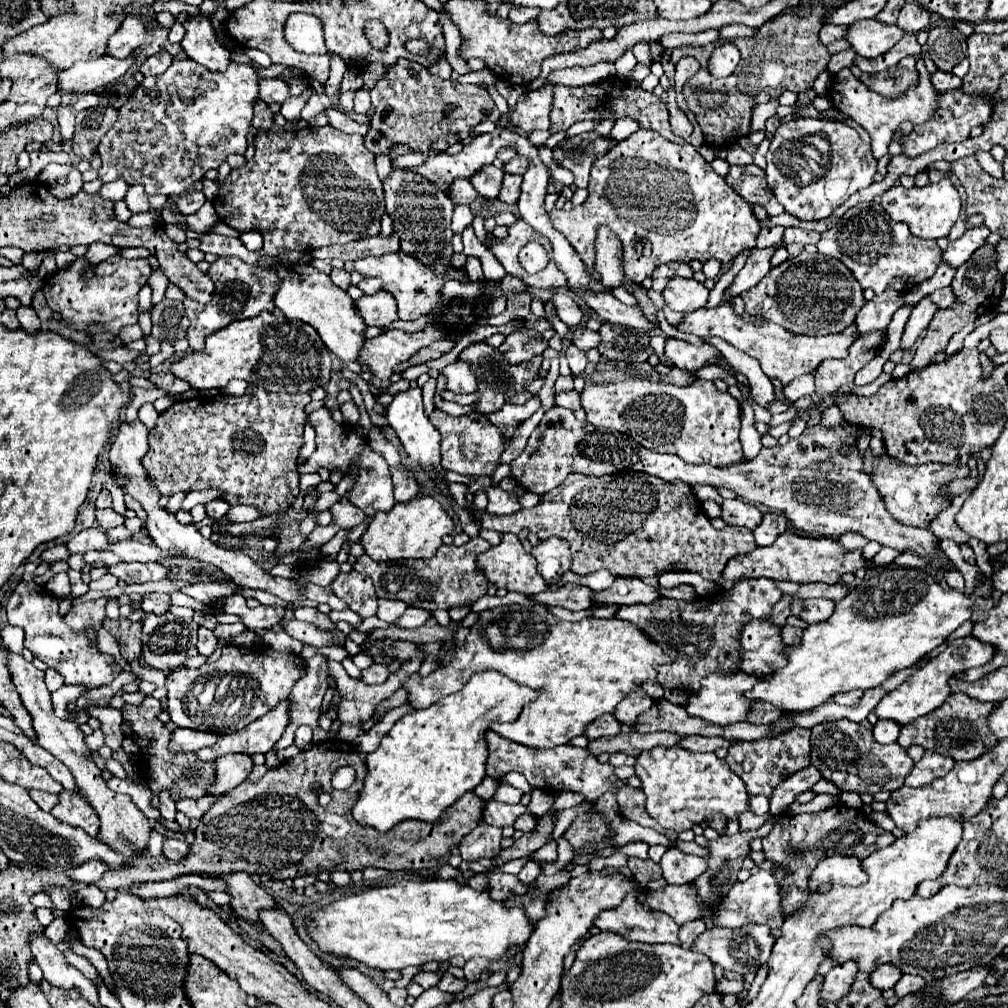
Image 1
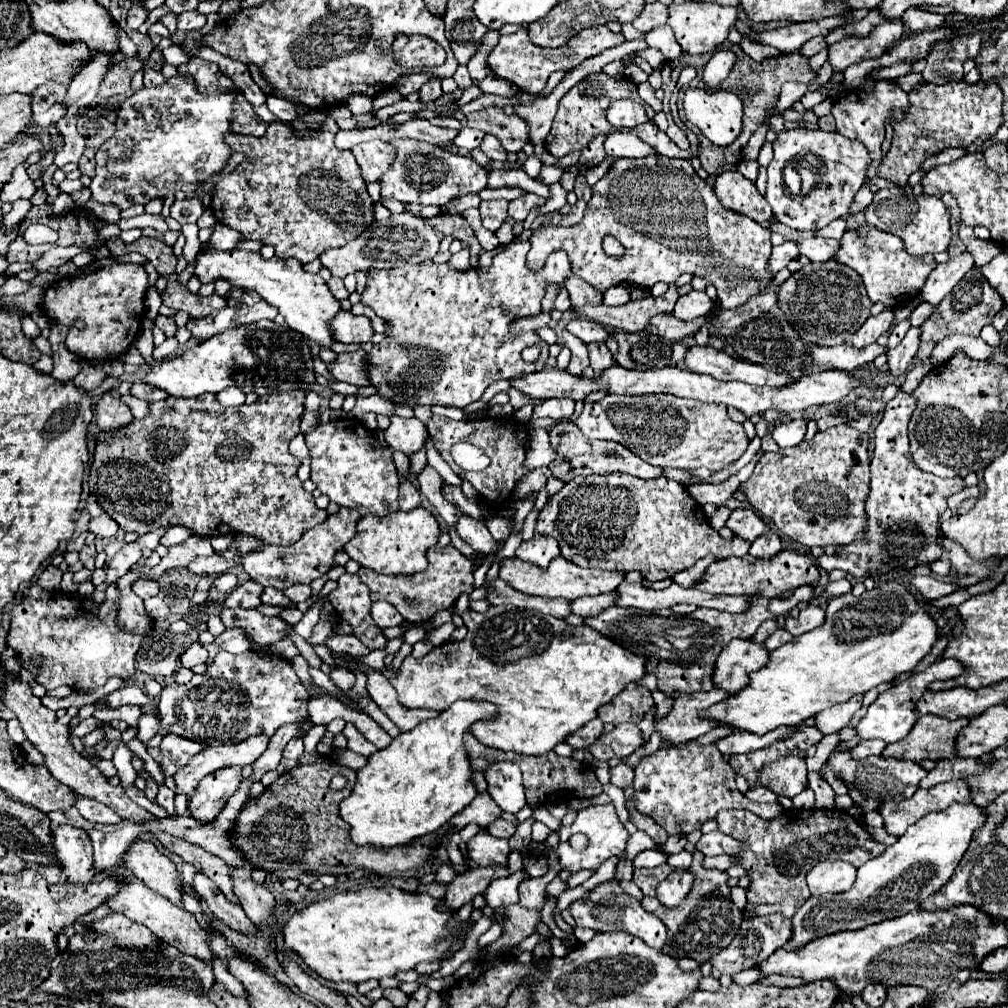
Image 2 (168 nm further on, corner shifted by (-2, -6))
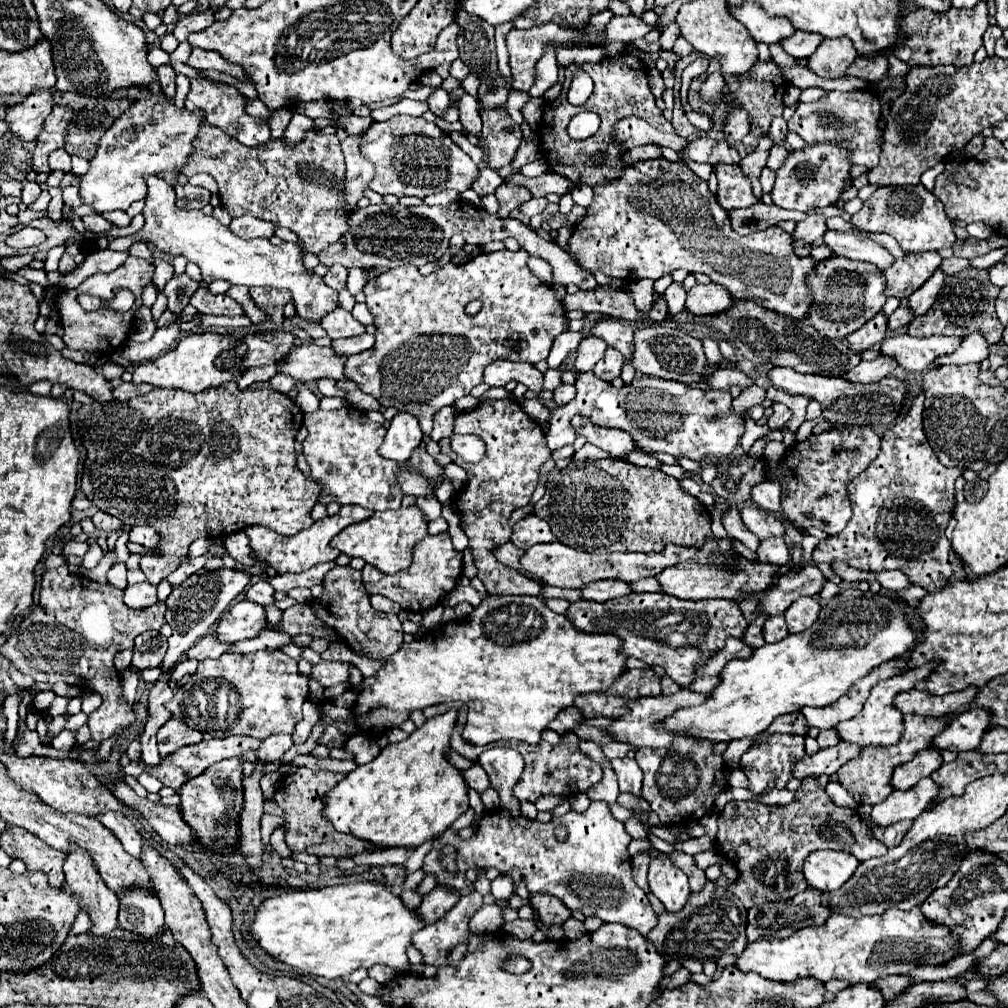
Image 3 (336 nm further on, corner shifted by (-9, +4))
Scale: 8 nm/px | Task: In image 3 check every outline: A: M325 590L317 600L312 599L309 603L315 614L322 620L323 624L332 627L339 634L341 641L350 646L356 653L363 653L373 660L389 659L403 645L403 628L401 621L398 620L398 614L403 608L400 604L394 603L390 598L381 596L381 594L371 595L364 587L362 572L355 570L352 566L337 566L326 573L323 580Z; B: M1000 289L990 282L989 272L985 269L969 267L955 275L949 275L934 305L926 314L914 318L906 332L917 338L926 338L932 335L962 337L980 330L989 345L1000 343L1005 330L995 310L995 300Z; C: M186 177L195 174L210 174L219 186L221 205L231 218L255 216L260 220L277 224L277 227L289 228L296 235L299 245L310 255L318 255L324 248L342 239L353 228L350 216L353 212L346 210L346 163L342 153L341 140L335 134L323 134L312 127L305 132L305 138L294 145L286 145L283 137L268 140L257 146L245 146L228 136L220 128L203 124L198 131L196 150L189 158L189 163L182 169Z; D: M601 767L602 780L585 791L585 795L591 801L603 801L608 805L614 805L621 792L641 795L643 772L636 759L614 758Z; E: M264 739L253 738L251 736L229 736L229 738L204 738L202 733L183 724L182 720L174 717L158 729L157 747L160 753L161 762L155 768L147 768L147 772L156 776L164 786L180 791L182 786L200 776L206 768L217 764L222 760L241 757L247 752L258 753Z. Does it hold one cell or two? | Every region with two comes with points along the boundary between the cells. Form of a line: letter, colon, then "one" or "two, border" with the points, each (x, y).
A: two, border (371, 595), (369, 601), (375, 609), (396, 615)
B: one
C: one
D: two, border (608, 761), (615, 777), (620, 793)
E: two, border (203, 739), (196, 743), (182, 746), (161, 759)

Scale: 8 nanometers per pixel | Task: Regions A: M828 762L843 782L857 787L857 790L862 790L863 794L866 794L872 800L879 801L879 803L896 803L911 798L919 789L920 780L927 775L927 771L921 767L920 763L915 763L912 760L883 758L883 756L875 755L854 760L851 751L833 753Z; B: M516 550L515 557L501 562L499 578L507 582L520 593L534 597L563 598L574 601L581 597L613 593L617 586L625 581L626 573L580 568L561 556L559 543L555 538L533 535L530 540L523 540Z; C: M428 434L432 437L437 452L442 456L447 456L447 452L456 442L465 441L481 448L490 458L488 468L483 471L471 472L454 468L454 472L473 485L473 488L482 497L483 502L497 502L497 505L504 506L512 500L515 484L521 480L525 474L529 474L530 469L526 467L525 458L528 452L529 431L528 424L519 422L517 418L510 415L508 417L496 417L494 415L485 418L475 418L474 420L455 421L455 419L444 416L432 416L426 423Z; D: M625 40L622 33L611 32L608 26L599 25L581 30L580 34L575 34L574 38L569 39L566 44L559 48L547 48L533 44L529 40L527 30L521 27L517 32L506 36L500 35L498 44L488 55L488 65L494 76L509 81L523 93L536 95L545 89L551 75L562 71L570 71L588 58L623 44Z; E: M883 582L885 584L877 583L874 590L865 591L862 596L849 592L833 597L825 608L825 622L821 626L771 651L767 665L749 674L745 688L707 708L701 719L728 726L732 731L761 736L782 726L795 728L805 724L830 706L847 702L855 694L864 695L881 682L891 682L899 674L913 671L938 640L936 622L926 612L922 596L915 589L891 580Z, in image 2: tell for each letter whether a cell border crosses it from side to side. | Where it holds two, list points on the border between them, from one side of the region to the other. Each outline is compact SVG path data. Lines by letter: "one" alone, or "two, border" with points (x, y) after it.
A: one
B: two, border (560, 555), (555, 556), (544, 568), (531, 561), (515, 557)
C: one
D: one
E: one

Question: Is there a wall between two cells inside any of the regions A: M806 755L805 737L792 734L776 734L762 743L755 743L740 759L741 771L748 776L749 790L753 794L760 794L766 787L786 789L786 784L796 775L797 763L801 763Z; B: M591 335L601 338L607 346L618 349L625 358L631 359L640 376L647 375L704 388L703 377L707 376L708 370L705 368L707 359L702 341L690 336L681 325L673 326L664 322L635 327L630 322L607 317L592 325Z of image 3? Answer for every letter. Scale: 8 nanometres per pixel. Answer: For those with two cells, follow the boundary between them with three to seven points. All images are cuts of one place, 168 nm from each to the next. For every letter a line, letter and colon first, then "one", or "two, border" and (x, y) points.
A: one
B: two, border (635, 327), (632, 333), (632, 359)

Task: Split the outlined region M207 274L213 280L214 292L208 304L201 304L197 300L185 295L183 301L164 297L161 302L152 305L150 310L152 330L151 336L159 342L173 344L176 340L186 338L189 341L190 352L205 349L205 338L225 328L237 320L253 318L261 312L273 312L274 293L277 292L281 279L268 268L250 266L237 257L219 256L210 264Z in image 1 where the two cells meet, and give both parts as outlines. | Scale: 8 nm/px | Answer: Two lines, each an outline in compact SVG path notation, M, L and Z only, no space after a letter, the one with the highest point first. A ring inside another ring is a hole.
M219 256L210 265L211 268L207 274L214 283L212 300L208 304L201 304L197 300L190 299L190 296L185 295L185 299L183 299L185 313L190 321L186 336L190 352L205 349L205 338L221 328L225 328L228 324L237 320L253 318L264 311L273 312L273 309L276 308L274 293L281 285L281 279L274 271L269 271L262 265L250 266L240 258L231 256Z
M164 297L161 302L152 305L150 314L152 338L169 344L186 338L190 321L186 316L183 301Z

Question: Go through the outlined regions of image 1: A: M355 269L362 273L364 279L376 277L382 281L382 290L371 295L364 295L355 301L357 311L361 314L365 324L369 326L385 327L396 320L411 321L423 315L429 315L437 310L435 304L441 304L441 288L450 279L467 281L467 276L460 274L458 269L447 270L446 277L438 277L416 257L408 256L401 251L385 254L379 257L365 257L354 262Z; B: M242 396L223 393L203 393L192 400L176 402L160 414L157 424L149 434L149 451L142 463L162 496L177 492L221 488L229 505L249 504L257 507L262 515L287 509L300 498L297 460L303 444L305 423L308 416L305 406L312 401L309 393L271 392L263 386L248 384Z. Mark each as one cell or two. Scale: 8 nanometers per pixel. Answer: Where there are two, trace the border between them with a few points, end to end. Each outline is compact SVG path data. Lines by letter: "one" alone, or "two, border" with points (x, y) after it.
A: two, border (382, 289), (384, 288), (393, 296), (399, 318)
B: one

